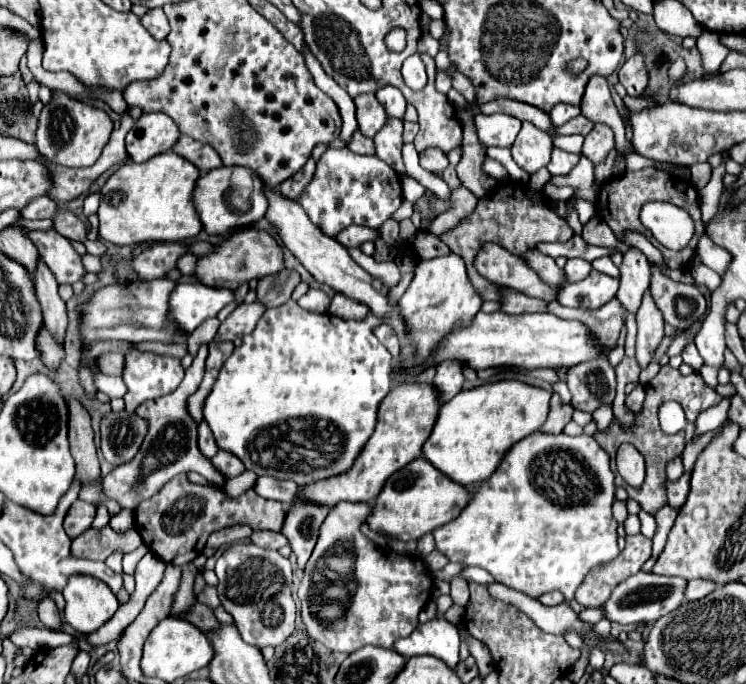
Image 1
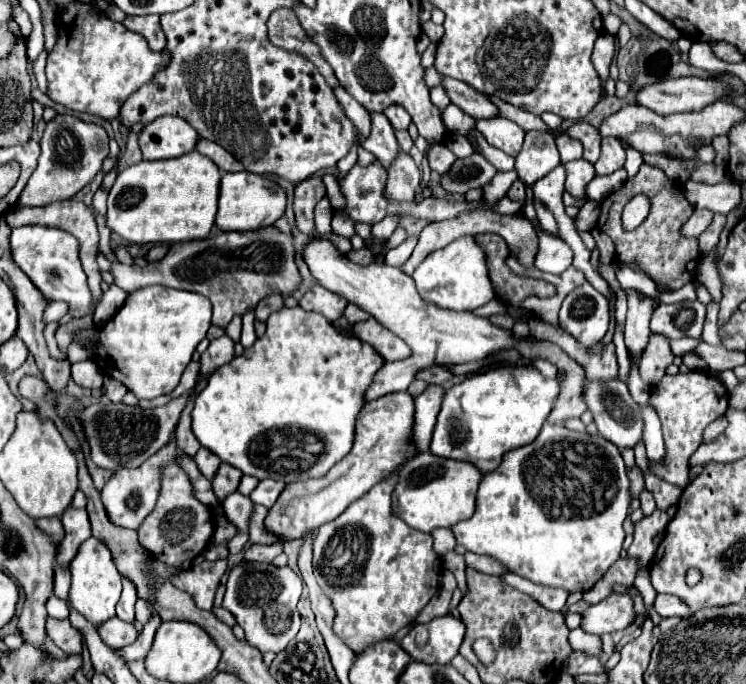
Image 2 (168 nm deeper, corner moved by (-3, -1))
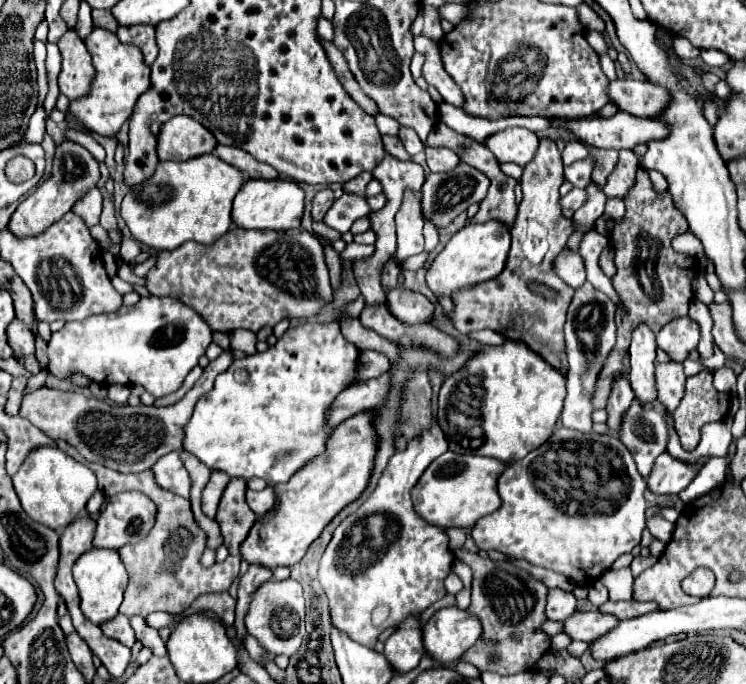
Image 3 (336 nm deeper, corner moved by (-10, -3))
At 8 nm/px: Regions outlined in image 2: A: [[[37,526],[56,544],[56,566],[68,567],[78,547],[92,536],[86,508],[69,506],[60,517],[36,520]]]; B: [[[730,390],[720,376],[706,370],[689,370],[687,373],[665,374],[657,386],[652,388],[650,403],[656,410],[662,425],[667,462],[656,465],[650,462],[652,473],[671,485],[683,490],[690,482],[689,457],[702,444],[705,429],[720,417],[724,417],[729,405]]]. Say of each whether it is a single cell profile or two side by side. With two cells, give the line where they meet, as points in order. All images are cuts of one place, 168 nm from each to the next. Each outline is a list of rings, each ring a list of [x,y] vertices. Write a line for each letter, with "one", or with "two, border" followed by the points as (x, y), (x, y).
A: two, border (60, 517), (63, 534), (56, 544)
B: one

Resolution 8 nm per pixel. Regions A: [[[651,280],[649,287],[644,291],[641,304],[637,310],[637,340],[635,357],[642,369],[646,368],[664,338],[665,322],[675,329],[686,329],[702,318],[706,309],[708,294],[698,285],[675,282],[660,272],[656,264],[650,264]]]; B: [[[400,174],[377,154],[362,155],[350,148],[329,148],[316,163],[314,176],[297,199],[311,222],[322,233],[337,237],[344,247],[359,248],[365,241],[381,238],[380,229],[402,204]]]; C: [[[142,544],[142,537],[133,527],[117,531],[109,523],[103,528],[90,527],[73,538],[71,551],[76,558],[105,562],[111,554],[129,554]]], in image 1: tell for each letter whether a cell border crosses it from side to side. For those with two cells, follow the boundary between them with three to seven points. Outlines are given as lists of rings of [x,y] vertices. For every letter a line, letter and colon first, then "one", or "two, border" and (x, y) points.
A: two, border (649, 287), (656, 304), (665, 321)
B: two, border (377, 226), (348, 225), (337, 236)
C: one

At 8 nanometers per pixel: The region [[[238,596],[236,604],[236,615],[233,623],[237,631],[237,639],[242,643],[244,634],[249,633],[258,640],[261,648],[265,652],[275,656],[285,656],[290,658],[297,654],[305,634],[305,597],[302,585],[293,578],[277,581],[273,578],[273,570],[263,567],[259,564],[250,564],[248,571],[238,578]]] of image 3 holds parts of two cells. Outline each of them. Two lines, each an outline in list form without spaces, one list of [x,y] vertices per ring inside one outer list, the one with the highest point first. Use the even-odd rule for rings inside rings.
[[[250,564],[248,571],[239,577],[240,584],[238,586],[238,596],[236,604],[236,615],[233,623],[235,630],[237,631],[237,639],[242,643],[243,636],[246,634],[244,625],[244,617],[248,611],[248,606],[251,600],[251,593],[260,588],[260,585],[264,584],[273,578],[273,570],[263,567],[259,564]]]
[[[270,578],[251,593],[248,611],[244,617],[245,630],[258,640],[265,652],[290,658],[297,654],[305,634],[305,597],[302,585],[293,578],[277,581]]]

